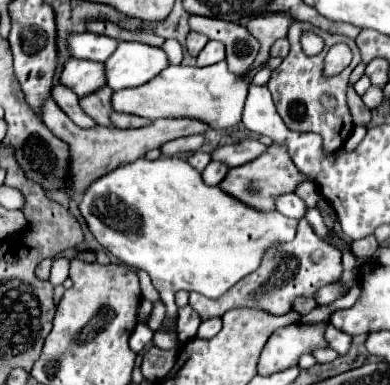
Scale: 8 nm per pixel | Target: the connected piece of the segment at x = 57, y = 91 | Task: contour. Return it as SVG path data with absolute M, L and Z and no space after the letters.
M57 84L57 86L53 86L51 96L53 96L53 100L57 102L57 106L59 106L77 126L81 126L81 128L93 128L93 126L97 126L97 124L93 122L93 118L89 118L89 116L81 110L77 94L73 94L69 88Z

